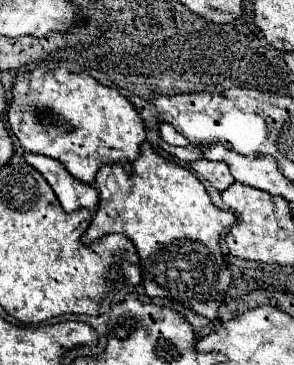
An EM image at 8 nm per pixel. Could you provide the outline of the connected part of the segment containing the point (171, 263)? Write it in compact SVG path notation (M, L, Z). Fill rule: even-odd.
M143 143L141 155L133 165L133 175L129 177L121 165L105 165L97 173L97 191L99 191L99 207L95 211L95 219L85 231L81 243L91 245L107 233L125 235L137 249L141 259L141 275L147 297L151 299L167 299L171 303L179 303L209 321L217 319L219 305L223 303L225 291L231 287L231 275L227 263L219 251L219 239L225 227L237 223L237 217L231 211L223 211L215 207L203 187L203 183L185 167L175 165L173 161L163 159L153 151L149 143Z

